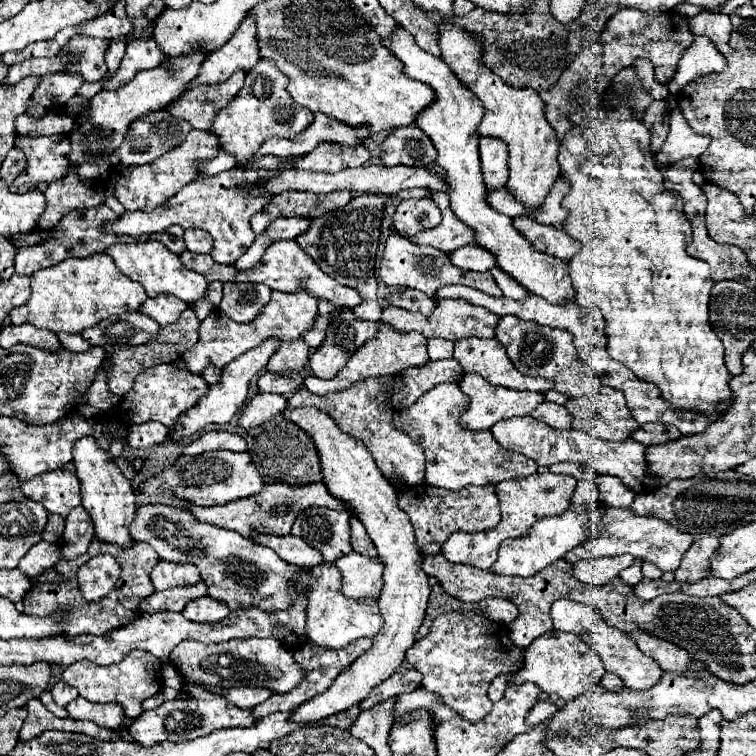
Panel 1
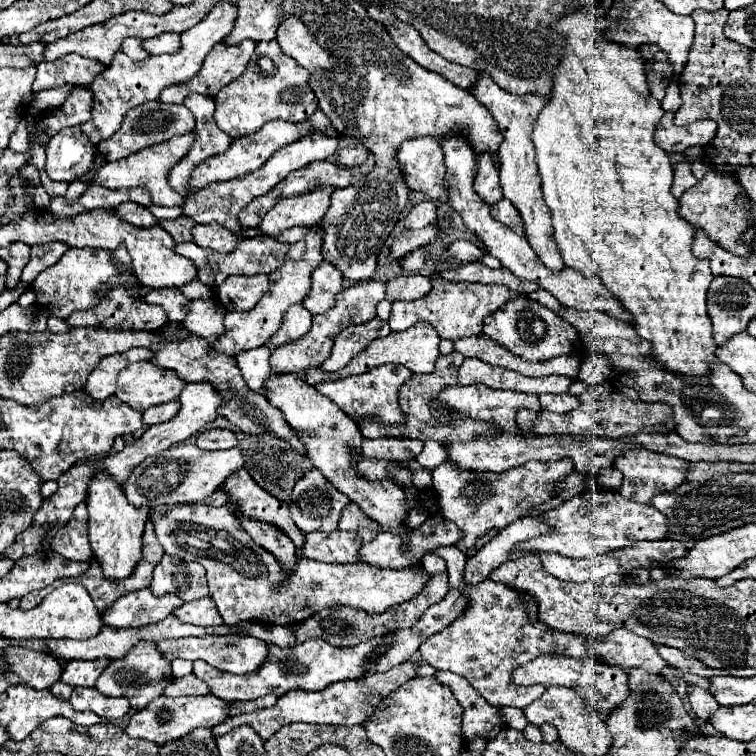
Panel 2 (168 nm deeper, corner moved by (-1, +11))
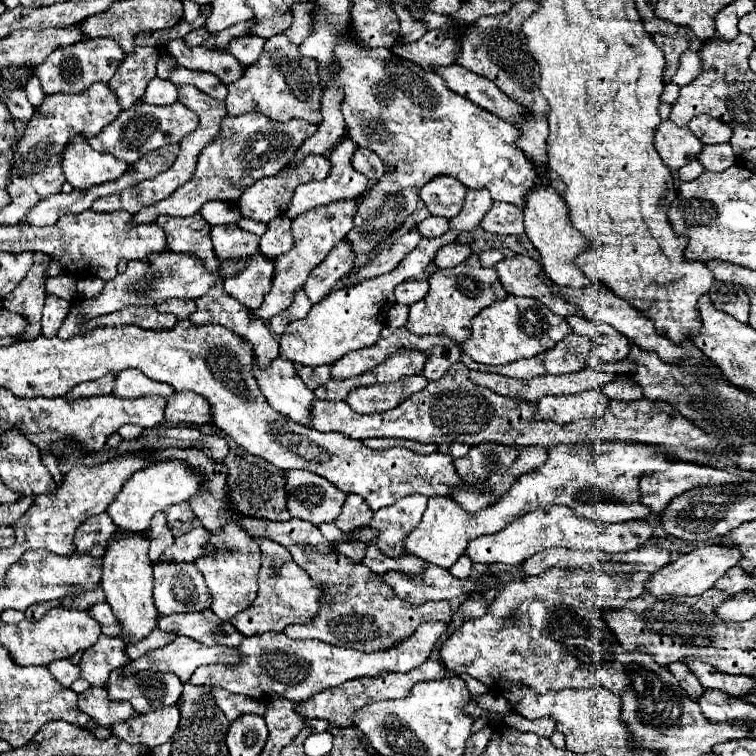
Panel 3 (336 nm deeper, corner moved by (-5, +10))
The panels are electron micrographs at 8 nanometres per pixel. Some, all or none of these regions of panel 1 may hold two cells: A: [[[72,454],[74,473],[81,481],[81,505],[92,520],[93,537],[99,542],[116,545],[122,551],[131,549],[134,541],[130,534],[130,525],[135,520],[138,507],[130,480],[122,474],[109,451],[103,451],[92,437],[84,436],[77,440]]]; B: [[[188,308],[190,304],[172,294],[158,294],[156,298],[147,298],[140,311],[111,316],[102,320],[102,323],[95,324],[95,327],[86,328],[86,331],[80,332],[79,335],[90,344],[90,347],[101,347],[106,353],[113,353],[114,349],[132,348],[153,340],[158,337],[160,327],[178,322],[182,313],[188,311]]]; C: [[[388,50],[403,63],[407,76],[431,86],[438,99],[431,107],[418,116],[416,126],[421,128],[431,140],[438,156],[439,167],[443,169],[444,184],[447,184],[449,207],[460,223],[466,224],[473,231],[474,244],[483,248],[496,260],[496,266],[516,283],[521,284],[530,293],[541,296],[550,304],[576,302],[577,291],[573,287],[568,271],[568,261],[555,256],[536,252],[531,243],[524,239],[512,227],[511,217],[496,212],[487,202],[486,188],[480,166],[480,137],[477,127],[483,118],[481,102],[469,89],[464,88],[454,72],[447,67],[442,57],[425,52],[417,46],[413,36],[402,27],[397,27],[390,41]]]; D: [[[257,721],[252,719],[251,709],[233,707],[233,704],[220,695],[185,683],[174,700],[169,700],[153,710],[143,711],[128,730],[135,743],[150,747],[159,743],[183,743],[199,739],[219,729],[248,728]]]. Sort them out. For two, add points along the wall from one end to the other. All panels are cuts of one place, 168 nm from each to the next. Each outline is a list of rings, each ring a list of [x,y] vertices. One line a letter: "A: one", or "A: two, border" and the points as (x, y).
A: one
B: two, border (140, 311), (149, 315), (160, 326)
C: one
D: one

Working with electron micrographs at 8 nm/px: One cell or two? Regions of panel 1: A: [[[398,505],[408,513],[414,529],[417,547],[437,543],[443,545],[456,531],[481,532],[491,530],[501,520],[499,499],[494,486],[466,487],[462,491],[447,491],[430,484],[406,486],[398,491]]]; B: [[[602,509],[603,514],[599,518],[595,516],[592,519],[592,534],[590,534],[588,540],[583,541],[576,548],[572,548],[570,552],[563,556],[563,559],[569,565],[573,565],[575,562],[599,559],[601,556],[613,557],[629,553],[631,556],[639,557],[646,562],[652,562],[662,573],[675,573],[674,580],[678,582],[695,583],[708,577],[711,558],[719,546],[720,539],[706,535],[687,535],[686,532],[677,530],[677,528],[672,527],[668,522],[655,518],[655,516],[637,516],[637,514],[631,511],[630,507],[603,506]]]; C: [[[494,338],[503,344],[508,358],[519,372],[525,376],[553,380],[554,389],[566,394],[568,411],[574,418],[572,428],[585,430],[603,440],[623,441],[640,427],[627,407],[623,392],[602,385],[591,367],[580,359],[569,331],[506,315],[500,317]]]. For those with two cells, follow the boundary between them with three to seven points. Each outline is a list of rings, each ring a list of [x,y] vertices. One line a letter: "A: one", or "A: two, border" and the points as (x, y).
A: one
B: two, border (695, 536), (680, 559), (679, 565), (674, 570), (675, 572)
C: two, border (602, 385), (594, 393), (568, 399)

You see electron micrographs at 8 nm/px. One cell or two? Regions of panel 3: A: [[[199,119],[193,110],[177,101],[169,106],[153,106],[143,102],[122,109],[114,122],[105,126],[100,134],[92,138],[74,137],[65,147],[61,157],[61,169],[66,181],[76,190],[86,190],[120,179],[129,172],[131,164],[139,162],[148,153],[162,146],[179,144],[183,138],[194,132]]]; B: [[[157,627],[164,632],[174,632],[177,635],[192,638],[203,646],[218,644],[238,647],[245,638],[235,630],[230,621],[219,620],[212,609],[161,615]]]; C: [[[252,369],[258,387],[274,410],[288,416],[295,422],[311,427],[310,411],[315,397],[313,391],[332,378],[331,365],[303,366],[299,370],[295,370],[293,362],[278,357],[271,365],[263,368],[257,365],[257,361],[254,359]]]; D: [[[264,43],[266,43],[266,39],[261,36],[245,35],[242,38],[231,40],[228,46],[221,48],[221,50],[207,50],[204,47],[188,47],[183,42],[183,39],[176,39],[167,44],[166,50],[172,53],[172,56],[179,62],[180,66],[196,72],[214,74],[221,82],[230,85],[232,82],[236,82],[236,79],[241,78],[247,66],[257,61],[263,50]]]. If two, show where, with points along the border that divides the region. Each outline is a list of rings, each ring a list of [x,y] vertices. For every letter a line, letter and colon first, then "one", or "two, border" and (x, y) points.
A: two, border (88, 139), (87, 142), (98, 151), (111, 153), (130, 165)
B: one
C: two, border (297, 370), (297, 375), (301, 381), (313, 390)
D: two, border (219, 50), (230, 53), (246, 66)

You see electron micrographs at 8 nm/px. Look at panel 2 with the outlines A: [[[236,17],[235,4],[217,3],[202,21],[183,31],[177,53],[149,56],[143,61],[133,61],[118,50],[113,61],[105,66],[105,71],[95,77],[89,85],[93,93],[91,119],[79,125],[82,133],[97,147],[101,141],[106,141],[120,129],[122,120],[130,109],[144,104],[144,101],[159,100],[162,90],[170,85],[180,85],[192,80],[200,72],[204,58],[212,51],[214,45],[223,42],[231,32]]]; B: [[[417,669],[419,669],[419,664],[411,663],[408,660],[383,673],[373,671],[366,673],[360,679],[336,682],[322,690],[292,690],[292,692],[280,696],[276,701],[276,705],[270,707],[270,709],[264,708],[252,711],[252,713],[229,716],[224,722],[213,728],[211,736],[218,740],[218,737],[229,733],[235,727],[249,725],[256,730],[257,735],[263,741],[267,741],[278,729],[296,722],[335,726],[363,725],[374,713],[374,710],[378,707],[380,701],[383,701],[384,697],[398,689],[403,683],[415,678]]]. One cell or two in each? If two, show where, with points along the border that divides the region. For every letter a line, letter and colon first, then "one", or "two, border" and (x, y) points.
A: one
B: one

